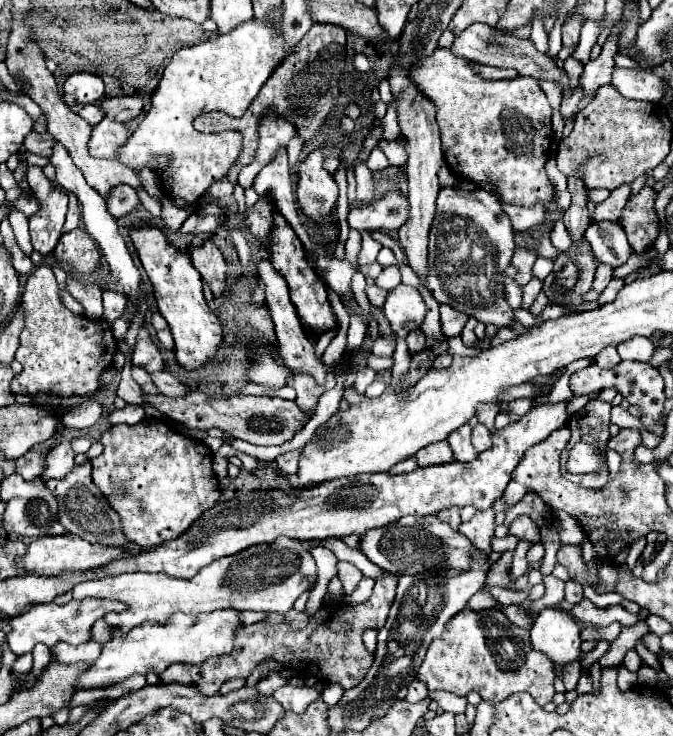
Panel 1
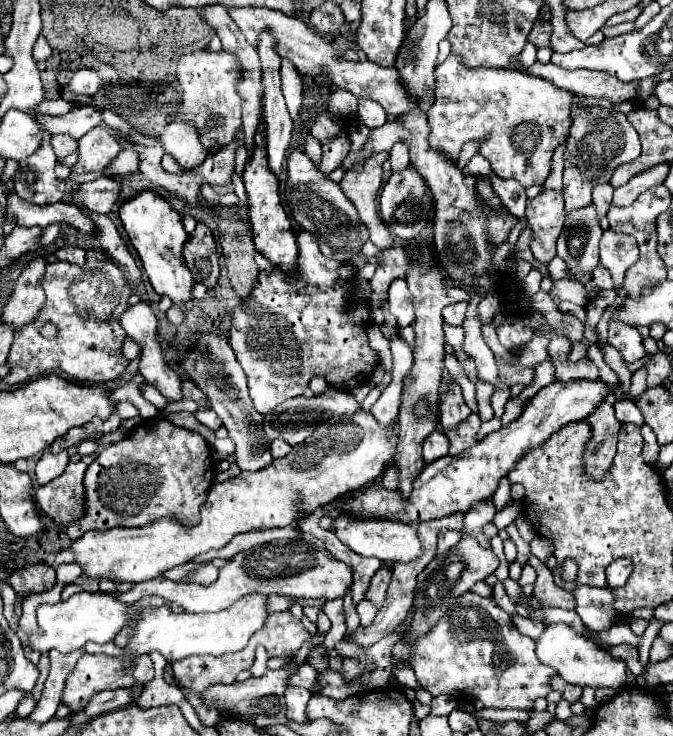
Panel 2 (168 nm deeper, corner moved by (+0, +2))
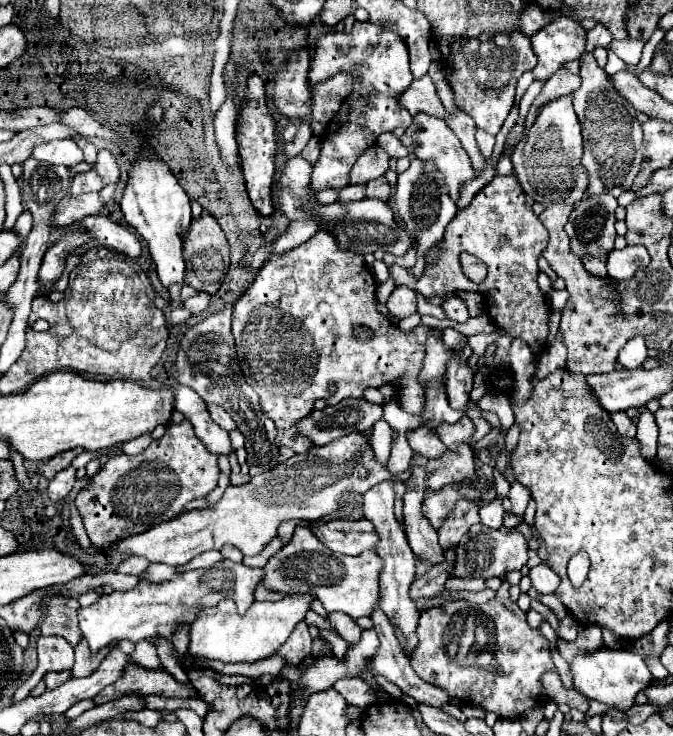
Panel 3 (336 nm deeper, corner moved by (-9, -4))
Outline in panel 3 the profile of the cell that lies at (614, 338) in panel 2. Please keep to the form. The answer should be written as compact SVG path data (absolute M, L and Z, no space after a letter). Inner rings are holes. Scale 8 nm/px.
M643 337L639 339L631 339L631 343L627 343L621 351L617 361L625 367L625 369L637 369L641 367L641 363L647 359L647 347Z

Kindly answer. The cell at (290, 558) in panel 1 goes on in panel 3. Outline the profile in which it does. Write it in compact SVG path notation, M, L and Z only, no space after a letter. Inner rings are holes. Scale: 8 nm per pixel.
M297 527L289 545L277 551L265 565L265 581L263 585L271 591L279 591L285 595L293 593L313 593L319 597L327 613L343 611L353 619L371 617L375 611L381 593L379 593L379 573L383 569L383 561L375 551L365 551L363 555L335 555L327 551L319 539L307 529Z

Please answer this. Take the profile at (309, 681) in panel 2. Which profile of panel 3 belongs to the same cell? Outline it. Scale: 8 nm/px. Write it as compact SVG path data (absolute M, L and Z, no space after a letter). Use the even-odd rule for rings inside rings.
M355 677L355 679L341 679L335 685L335 691L339 691L351 705L365 709L375 701L375 693L373 687L367 685L363 679Z

